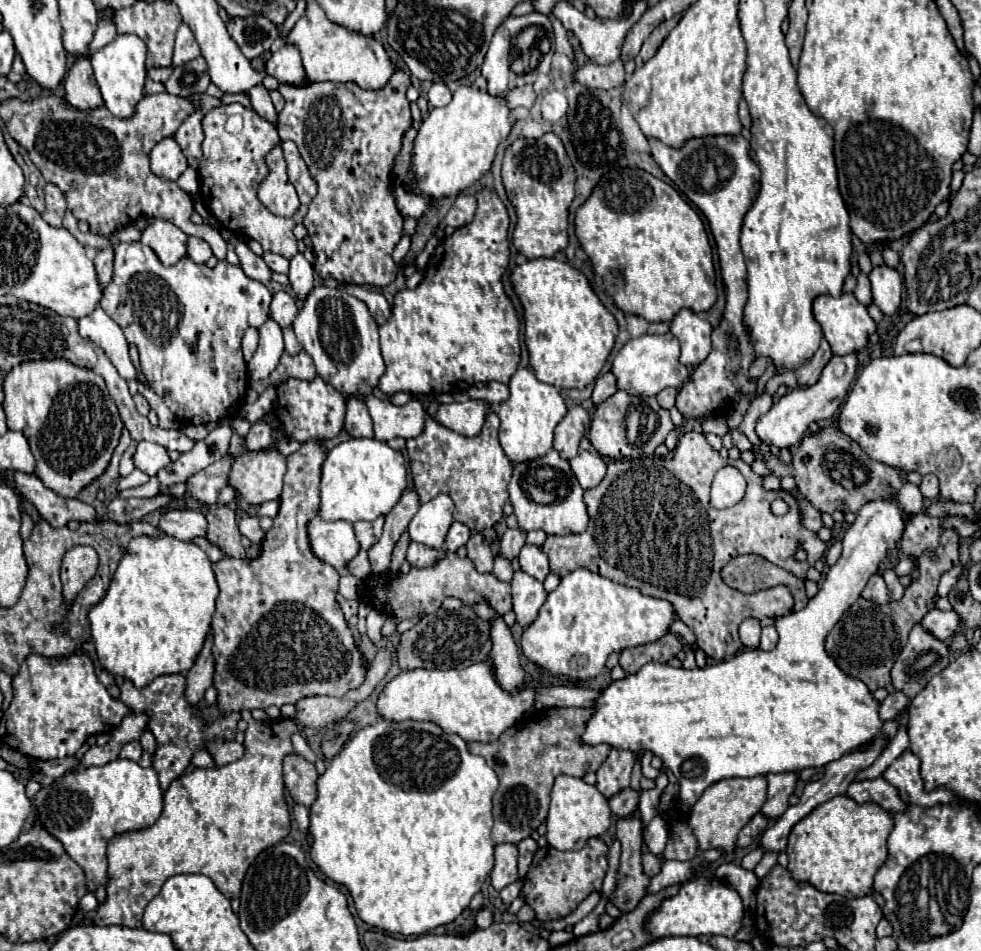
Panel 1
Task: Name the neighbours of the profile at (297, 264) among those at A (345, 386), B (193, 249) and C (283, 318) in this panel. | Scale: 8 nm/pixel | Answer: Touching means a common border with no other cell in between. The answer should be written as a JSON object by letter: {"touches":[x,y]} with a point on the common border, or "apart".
{"A":{"touches":[306,297]},"B":"apart","C":{"touches":[294,299]}}

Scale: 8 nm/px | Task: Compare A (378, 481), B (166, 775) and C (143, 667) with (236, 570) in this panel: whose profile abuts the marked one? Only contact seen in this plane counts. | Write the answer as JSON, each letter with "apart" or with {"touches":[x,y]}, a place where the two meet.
{"A":{"touches":[319,482]},"B":{"touches":[230,712]},"C":{"touches":[216,598]}}

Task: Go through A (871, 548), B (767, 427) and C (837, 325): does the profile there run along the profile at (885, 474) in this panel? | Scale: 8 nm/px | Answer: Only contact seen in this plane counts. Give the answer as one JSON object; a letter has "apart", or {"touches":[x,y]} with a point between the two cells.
{"A":{"touches":[881,498]},"B":{"touches":[799,440]},"C":"apart"}

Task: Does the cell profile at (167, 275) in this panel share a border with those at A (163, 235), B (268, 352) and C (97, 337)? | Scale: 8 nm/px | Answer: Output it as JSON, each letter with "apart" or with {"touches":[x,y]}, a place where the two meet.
{"A":{"touches":[158,256]},"B":{"touches":[247,370]},"C":{"touches":[115,322]}}

